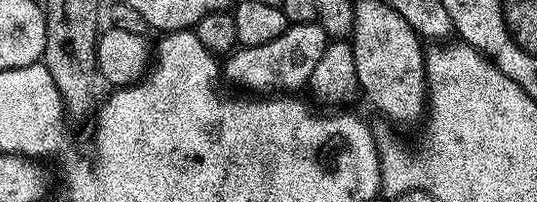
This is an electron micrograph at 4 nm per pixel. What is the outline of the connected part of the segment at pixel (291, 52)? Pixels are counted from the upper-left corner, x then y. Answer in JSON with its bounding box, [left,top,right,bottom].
[223,23,331,94]

